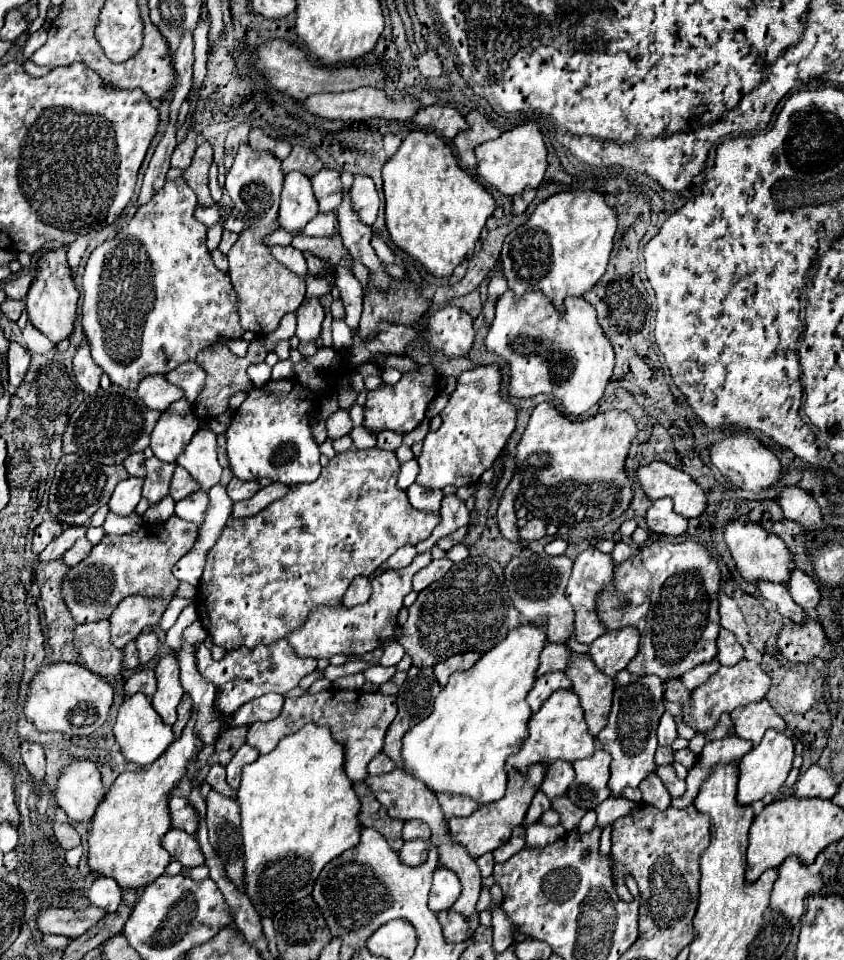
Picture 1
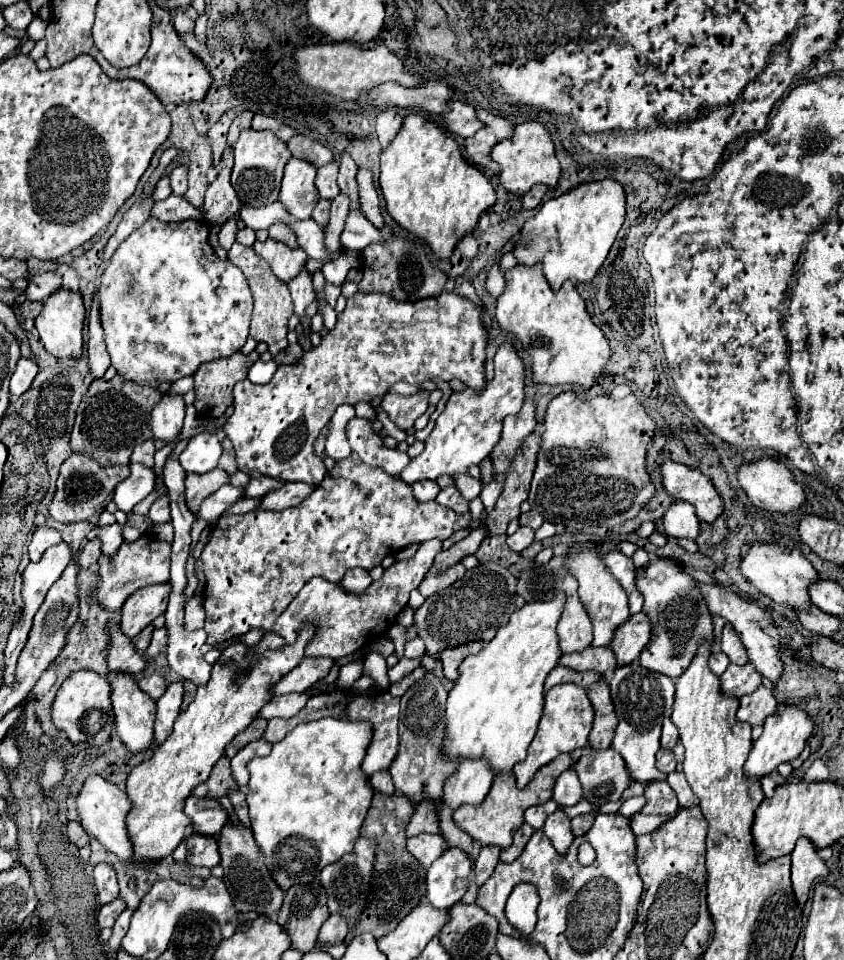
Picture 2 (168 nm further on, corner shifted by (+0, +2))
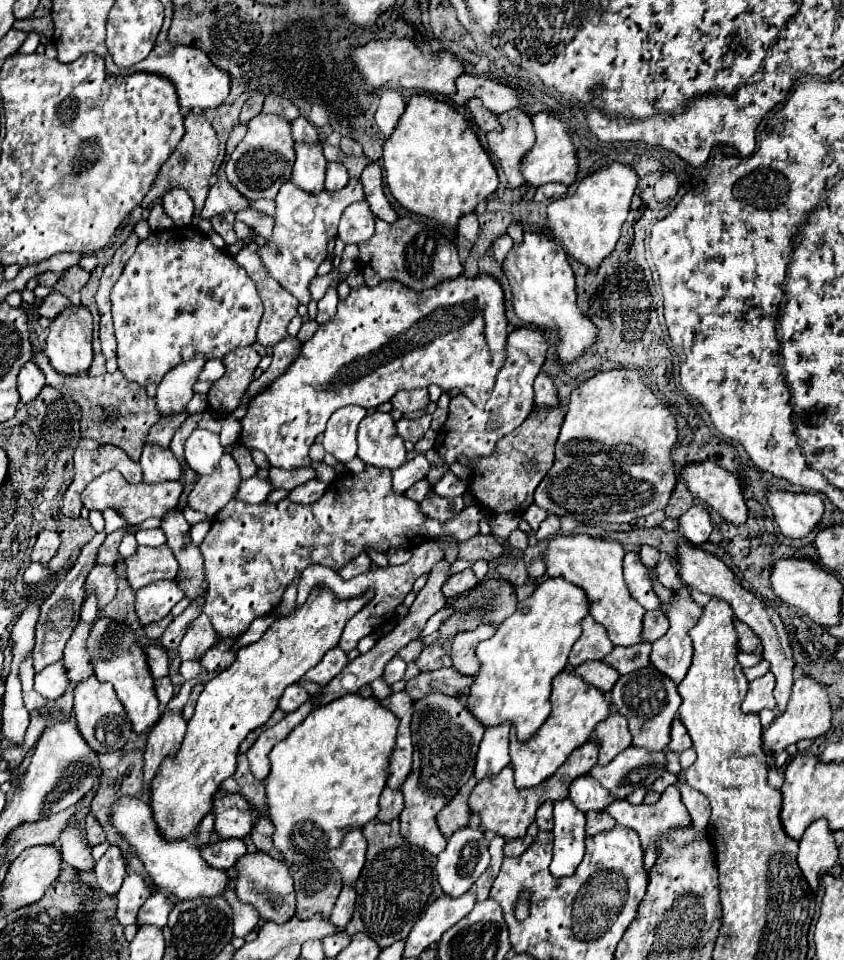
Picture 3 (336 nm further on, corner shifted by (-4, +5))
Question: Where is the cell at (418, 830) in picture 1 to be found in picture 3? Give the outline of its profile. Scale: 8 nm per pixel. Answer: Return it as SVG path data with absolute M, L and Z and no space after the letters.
M471 777L461 789L459 793L451 799L449 805L445 805L441 809L441 813L437 815L437 823L441 827L441 833L445 833L447 837L453 835L453 831L457 831L457 827L465 827L469 825L469 819L471 819L471 809L469 809L469 795L473 791L473 787L477 785L477 779Z

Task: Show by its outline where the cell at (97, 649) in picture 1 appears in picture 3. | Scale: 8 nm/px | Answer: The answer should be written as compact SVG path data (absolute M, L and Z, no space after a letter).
M151 645L145 649L147 651L147 659L149 659L149 667L151 667L151 673L153 677L167 677L169 675L169 659L167 659L167 653L163 647L159 645Z

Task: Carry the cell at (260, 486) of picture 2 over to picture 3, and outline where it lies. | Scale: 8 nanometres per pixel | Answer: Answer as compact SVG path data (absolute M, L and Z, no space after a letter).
M271 467L271 475L269 475L271 483L275 485L275 489L283 487L287 491L311 481L311 479L317 479L317 471L313 467L297 467L297 469L277 469L277 467Z

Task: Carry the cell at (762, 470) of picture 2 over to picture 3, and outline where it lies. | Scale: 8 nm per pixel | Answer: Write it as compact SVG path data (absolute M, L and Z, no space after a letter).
M769 491L769 505L775 521L787 539L807 537L823 517L823 501L815 493Z

